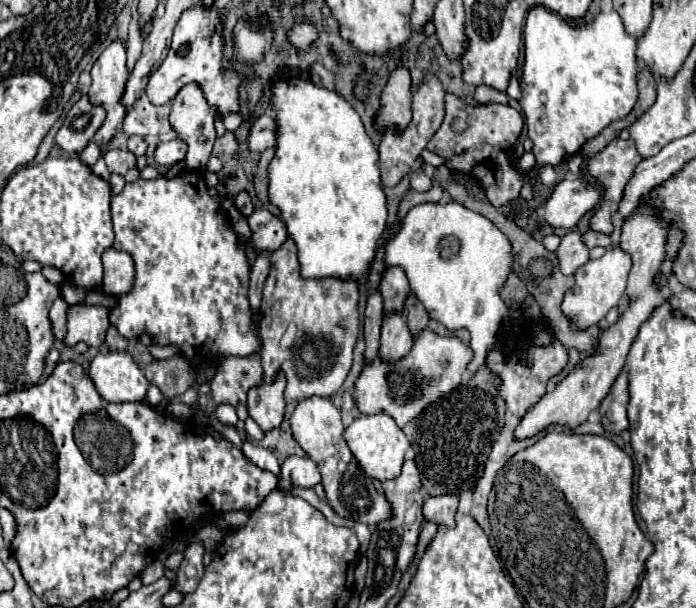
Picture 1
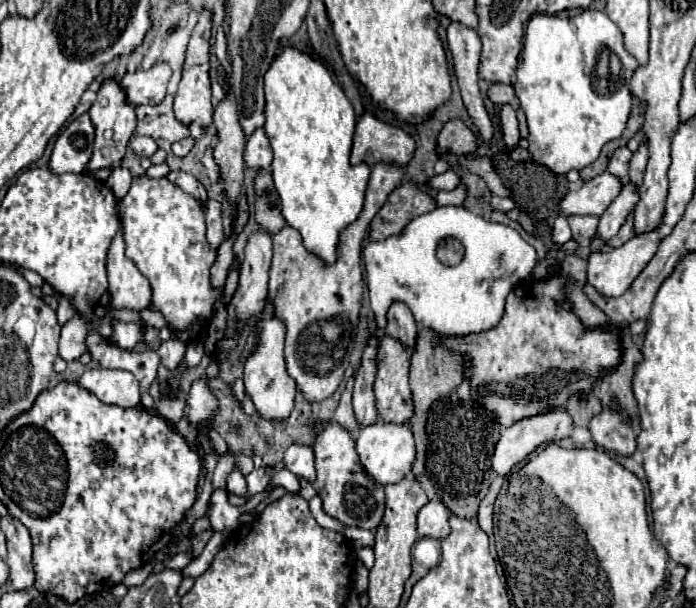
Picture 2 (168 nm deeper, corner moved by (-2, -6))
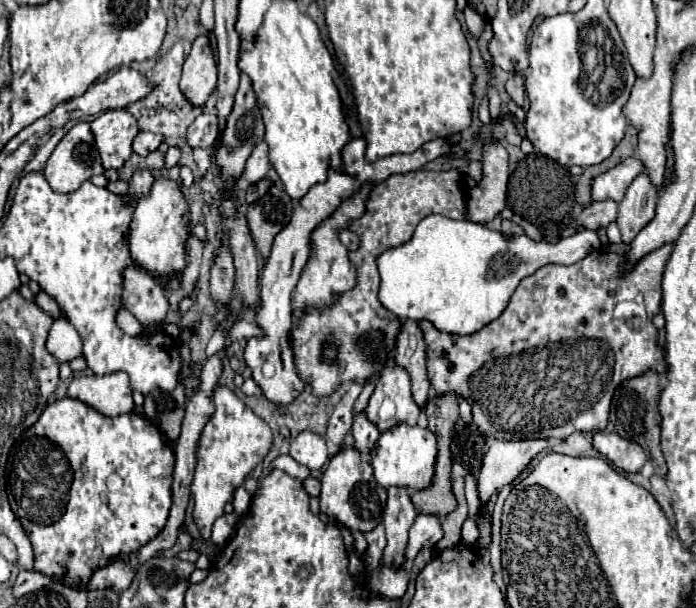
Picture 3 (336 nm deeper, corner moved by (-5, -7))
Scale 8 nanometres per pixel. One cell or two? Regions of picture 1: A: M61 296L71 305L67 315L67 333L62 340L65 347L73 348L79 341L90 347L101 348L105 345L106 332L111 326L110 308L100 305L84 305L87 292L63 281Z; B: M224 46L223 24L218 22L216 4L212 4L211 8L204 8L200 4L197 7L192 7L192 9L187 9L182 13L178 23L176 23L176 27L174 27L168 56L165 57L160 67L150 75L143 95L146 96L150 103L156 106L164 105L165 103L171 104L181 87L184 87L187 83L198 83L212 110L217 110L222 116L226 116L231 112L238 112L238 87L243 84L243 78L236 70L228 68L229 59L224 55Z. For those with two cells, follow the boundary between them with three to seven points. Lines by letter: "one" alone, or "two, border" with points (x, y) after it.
A: one
B: one

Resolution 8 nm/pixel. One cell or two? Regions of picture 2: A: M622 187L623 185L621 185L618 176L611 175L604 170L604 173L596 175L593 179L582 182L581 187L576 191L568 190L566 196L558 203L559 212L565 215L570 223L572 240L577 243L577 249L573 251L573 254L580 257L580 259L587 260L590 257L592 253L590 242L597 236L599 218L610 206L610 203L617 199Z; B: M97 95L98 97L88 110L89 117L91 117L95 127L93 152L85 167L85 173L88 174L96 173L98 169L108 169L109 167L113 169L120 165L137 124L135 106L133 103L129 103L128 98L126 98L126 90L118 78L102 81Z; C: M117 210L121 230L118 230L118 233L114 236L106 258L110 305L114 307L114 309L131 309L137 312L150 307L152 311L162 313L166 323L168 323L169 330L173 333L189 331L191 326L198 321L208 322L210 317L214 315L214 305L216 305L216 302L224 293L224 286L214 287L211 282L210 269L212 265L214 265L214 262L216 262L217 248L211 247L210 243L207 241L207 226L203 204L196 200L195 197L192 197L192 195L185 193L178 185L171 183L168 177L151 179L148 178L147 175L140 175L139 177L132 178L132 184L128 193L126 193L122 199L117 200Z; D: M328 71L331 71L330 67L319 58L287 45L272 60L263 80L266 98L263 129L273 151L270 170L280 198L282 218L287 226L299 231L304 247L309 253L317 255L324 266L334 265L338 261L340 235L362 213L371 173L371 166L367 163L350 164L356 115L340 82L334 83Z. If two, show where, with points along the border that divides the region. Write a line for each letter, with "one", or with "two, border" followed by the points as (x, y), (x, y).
A: two, border (567, 217), (573, 214), (588, 214), (598, 218)
B: one
C: two, border (121, 229), (124, 236), (125, 255), (149, 282), (151, 289), (150, 306)
D: one

